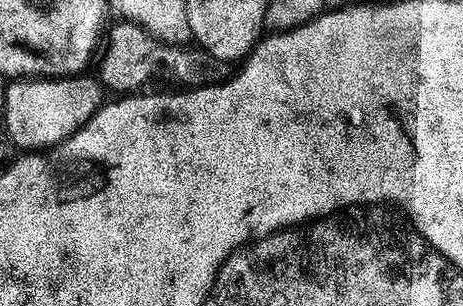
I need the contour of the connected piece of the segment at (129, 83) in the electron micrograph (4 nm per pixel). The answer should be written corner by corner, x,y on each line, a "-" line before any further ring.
120,22
120,23
121,24
115,25
114,28
112,25
112,27
108,29
107,39
104,41
104,44
103,44
103,51
100,53
100,56
99,56
99,64
101,60
101,73
99,73
99,79
102,85
104,85
106,89
108,89
108,91
109,91
109,88
111,91
113,91
113,94
136,93
138,90
144,89
141,87
143,87
144,84
147,83
148,80
152,78
152,76
171,76
173,79
178,80
178,82
181,83
178,85
181,85
181,86
204,86
206,84
224,84
225,81
228,80
231,75
231,64
229,62
216,60
215,57
213,57
211,53
202,50
200,47
182,46
180,44
163,44
154,40
153,37
149,35
149,33
144,32
142,28
139,27
137,24
131,24
128,22

